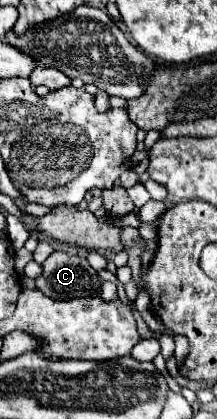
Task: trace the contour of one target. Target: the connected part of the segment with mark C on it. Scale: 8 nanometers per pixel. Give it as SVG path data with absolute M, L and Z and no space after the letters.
M53 251L41 267L43 273L35 279L35 285L41 293L57 301L89 297L103 285L97 271L87 263L87 259L75 253Z

